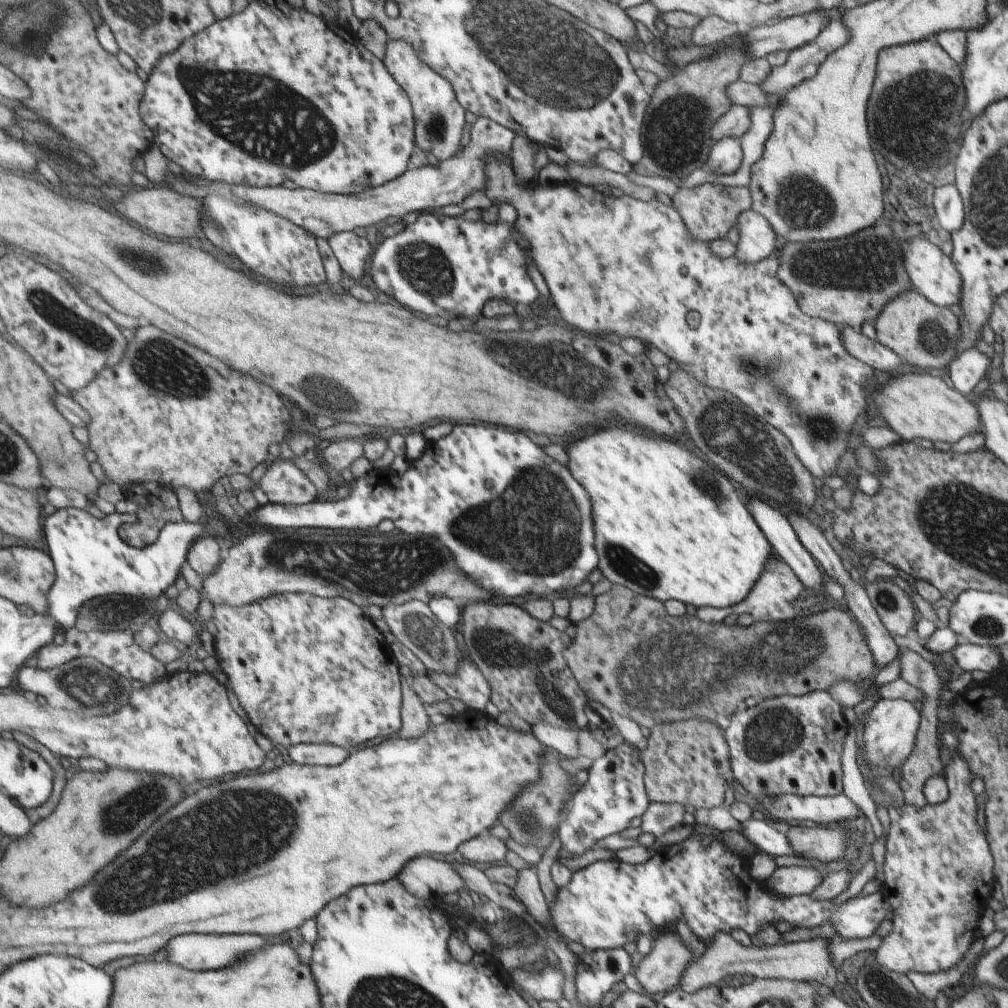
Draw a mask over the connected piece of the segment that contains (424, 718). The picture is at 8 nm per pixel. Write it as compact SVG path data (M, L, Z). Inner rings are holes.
M402 677L402 728L396 736L401 739L420 738L430 726L430 717L420 697L412 690L408 677Z

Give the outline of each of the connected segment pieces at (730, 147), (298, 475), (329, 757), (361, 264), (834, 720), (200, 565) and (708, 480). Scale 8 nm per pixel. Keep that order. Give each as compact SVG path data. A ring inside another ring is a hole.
M724 137L713 143L705 170L712 174L734 174L742 162L740 139Z
M284 453L267 470L260 486L272 503L279 505L307 505L318 498L316 484L294 464L293 456Z
M302 743L290 748L294 762L301 765L341 765L347 761L350 752L347 748L332 744Z
M344 231L334 234L328 241L344 272L353 279L365 276L364 270L372 254L372 248L366 237L360 237L354 231Z
M814 691L813 693L795 697L792 695L782 695L781 697L774 697L771 699L758 700L758 704L754 707L746 707L742 711L734 714L730 721L730 726L722 728L723 737L726 739L729 748L729 764L734 774L734 778L742 784L748 792L748 799L753 796L760 798L760 796L771 795L772 797L779 797L780 795L798 795L801 797L833 797L842 794L842 746L844 746L844 738L848 734L848 724L846 724L843 712L840 712L840 705L836 704L830 696L828 691Z
M200 539L191 551L189 564L200 576L213 575L226 559L222 558L222 546L216 539Z
M618 425L612 426L612 430L610 428L598 430L590 436L570 442L566 452L570 454L570 462L566 468L570 470L570 474L574 474L578 478L578 482L582 482L582 486L586 486L586 490L590 490L590 498L594 498L594 526L598 526L598 550L602 550L602 566L598 566L598 568L603 576L613 584L627 586L636 594L660 599L663 603L677 600L685 605L693 604L699 609L704 606L720 608L720 606L730 606L730 604L734 605L734 602L740 602L748 594L750 586L760 578L766 558L770 558L774 553L772 544L762 534L762 530L758 528L754 518L748 514L744 502L740 500L740 496L738 496L734 484L728 480L728 476L724 476L720 470L706 464L700 456L696 456L688 448L680 446L674 439L653 434L653 432L642 430L638 426Z

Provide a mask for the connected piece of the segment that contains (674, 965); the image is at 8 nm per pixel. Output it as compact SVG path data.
M666 931L653 942L636 970L636 978L644 986L646 996L678 987L682 975L694 961L692 951L678 933Z

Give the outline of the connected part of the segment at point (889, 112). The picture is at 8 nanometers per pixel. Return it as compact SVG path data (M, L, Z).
M934 36L881 50L873 92L870 138L874 138L874 150L890 164L916 172L946 166L958 154L962 110L967 101L963 74L960 65Z

